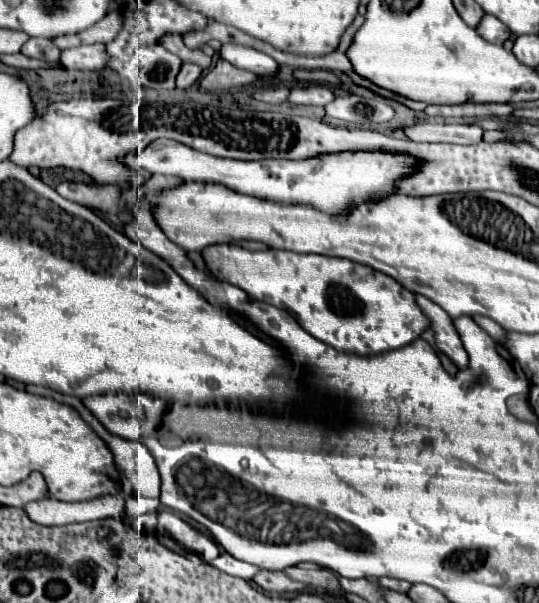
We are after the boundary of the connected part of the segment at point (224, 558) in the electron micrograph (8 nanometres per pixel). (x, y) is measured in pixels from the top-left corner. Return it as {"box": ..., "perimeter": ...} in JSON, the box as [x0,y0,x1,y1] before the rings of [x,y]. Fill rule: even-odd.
{"box":[210,552,261,581],"perimeter":[[[226,552],[220,553],[210,564],[222,572],[234,577],[243,578],[247,581],[253,579],[256,572],[261,570],[255,565],[234,559],[234,557]]]}

